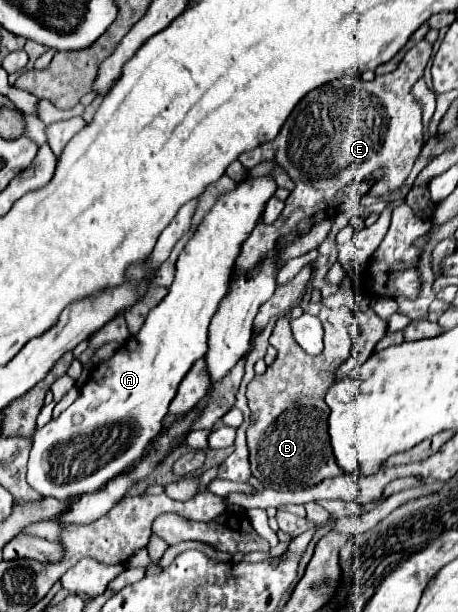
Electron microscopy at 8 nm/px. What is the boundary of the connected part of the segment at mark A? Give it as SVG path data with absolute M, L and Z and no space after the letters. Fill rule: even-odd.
M258 177L252 181L242 181L234 191L216 201L216 205L198 225L198 233L186 243L184 251L180 253L168 295L148 313L142 329L128 339L126 345L130 345L130 351L126 347L120 347L112 355L112 359L106 359L106 363L94 367L90 379L80 389L78 399L68 409L64 409L58 419L52 419L36 431L28 459L28 485L34 491L38 491L42 497L56 497L62 501L82 497L100 491L112 477L120 475L142 457L150 439L156 437L162 429L162 419L168 413L168 405L174 399L180 381L186 377L190 367L206 355L206 331L214 311L218 309L218 303L230 289L234 259L240 251L242 241L258 223L262 209L274 195L274 191L274 179Z

